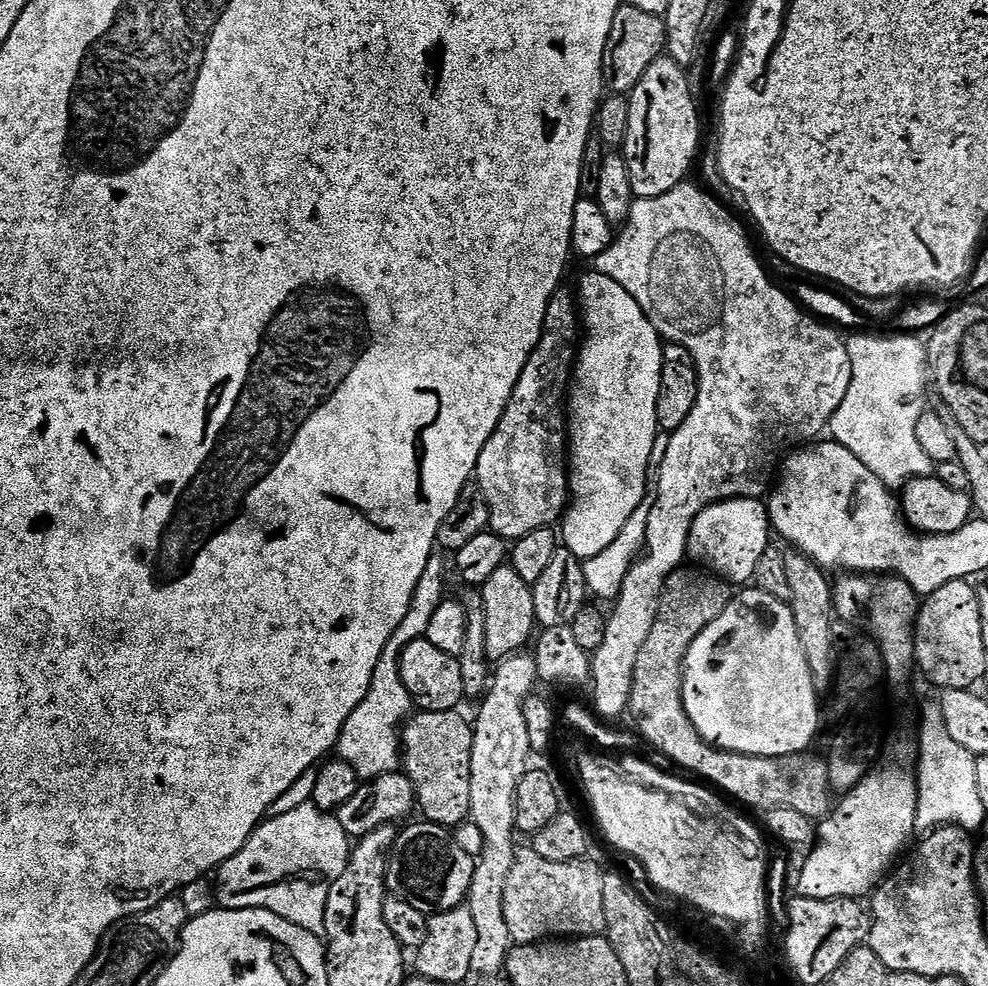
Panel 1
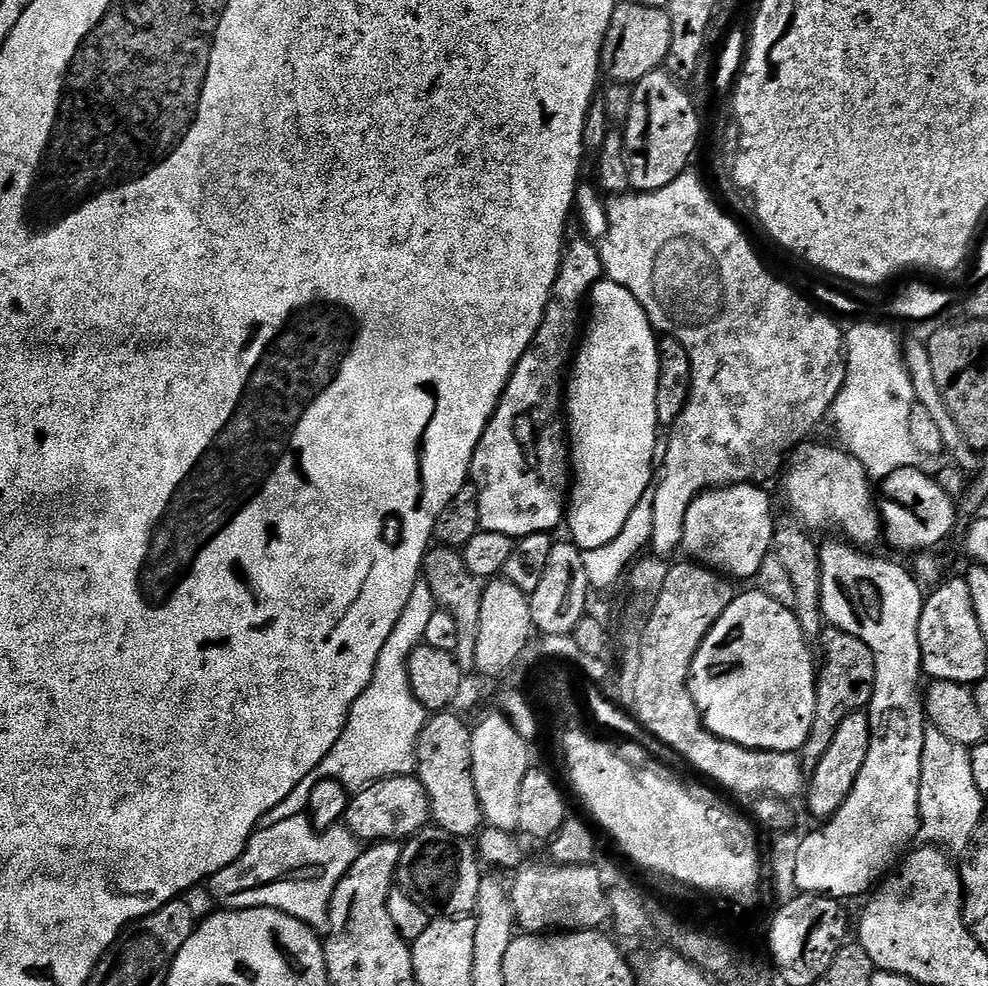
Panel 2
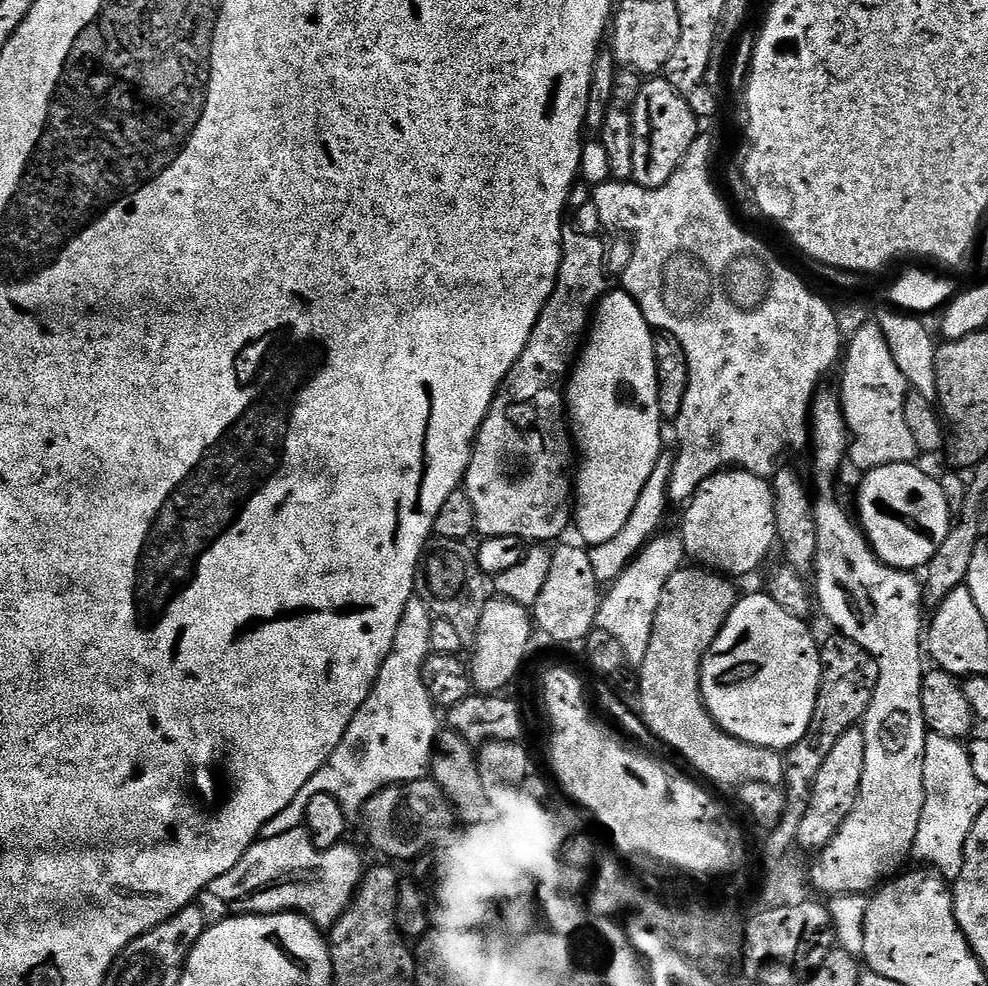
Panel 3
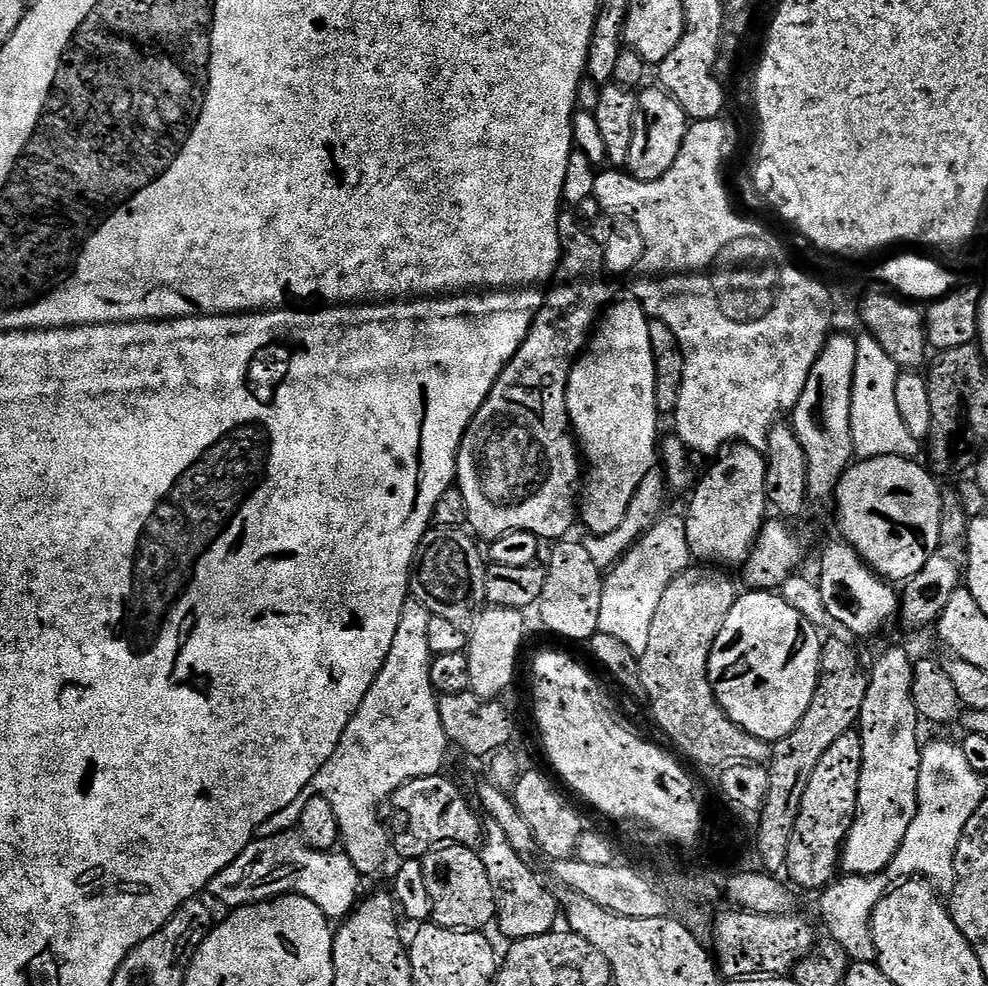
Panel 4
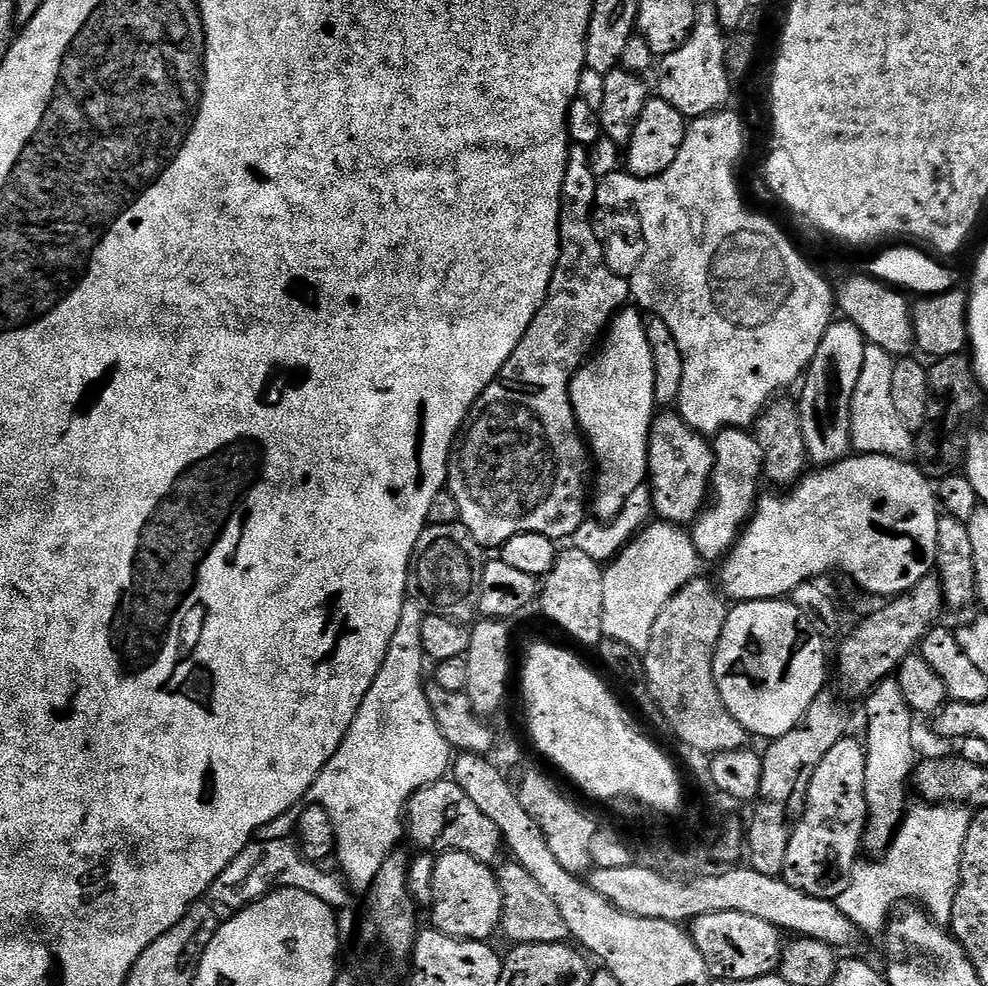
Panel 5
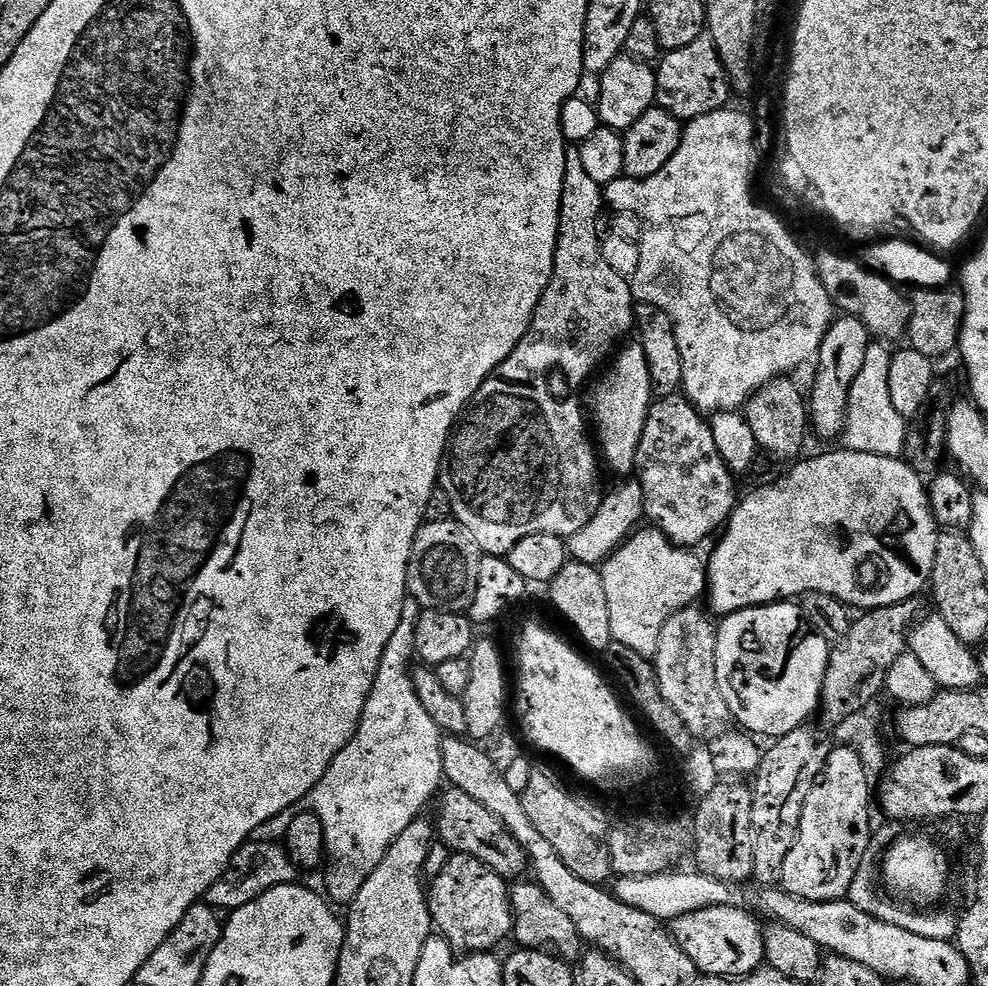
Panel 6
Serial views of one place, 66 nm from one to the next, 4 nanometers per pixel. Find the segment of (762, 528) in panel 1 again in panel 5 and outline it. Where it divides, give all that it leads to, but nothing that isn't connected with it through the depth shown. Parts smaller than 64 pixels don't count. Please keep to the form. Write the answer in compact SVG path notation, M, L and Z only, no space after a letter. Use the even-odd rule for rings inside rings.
M724 428L716 433L711 445L712 453L715 455L711 487L713 500L701 513L690 532L698 555L706 562L723 559L735 544L759 499L758 488L762 485L764 470L762 448L755 435L745 429Z

